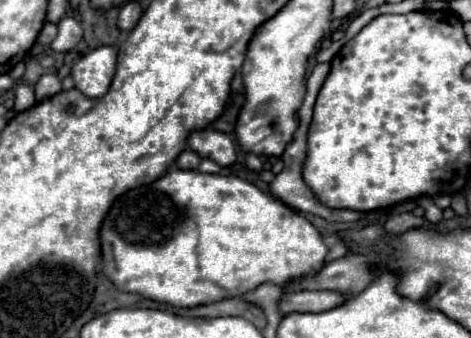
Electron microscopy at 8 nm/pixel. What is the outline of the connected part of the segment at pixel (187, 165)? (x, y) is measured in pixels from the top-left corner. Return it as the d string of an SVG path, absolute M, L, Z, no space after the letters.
M184 149L182 155L176 159L176 165L178 165L180 169L198 169L200 157L198 157L198 153L192 151L192 149Z

